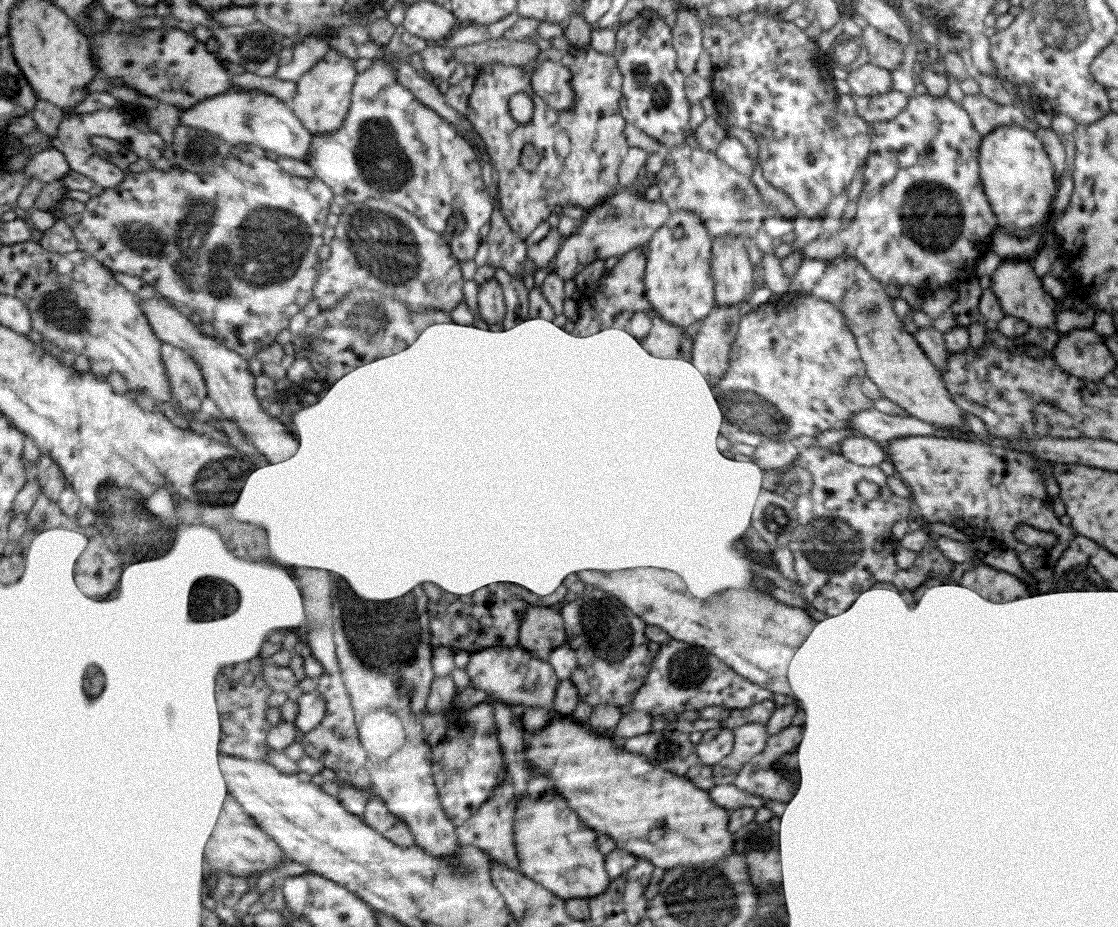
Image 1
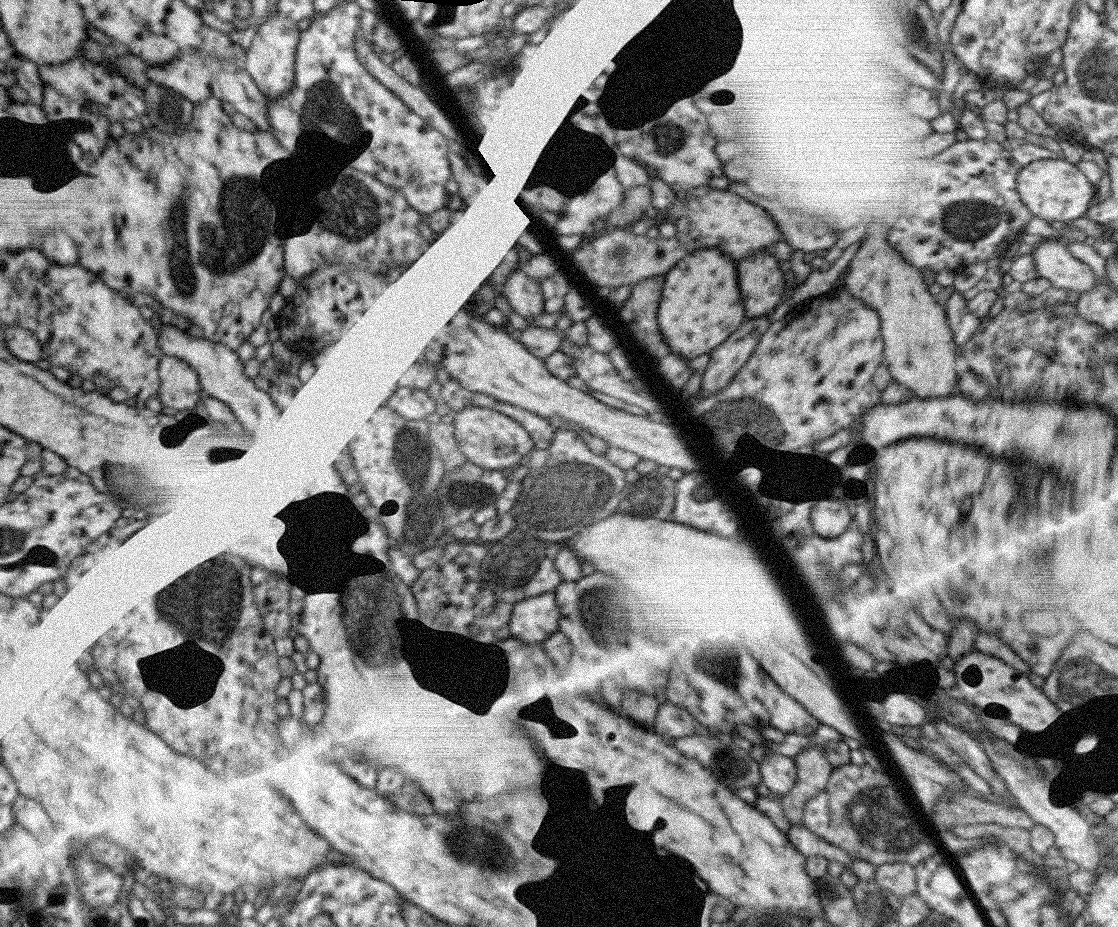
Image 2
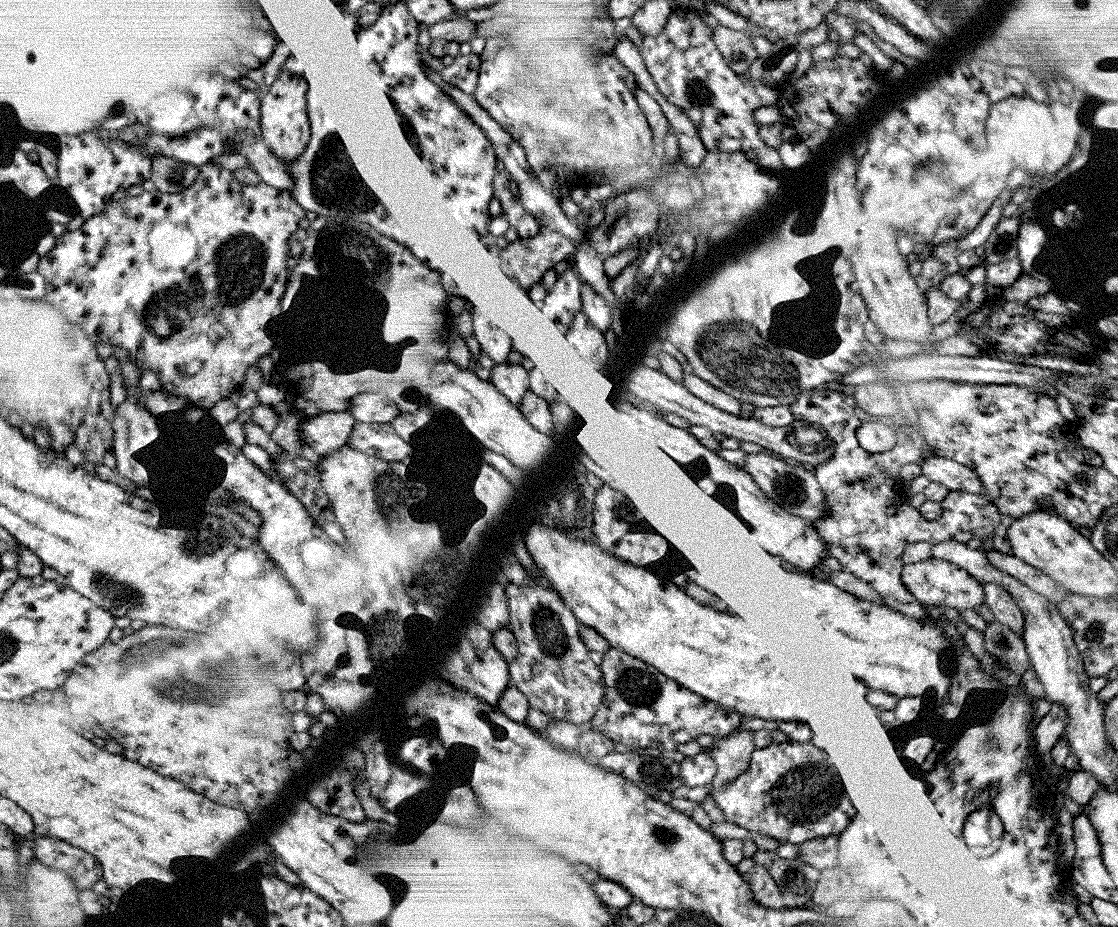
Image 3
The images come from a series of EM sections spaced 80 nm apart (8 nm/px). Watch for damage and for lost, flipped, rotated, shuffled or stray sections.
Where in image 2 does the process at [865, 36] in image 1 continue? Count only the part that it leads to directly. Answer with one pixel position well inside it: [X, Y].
[921, 103]

